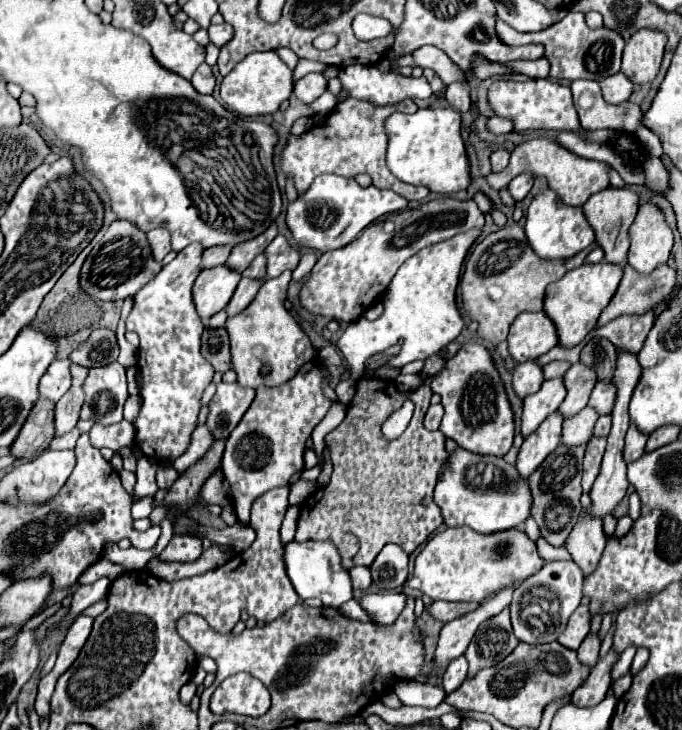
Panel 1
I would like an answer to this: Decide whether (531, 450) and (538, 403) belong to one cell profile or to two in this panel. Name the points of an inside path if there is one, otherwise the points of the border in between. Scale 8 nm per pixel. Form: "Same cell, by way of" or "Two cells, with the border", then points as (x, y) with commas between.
Two cells, with the border (524, 437), (534, 432), (549, 414), (559, 409)

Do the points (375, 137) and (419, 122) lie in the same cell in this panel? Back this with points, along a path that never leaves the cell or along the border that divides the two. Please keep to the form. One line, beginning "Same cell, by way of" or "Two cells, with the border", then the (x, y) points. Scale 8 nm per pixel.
Two cells, with the border (418, 108), (414, 114), (395, 112), (385, 122), (386, 137), (388, 137), (388, 148), (386, 149), (387, 166), (401, 182), (409, 184)

